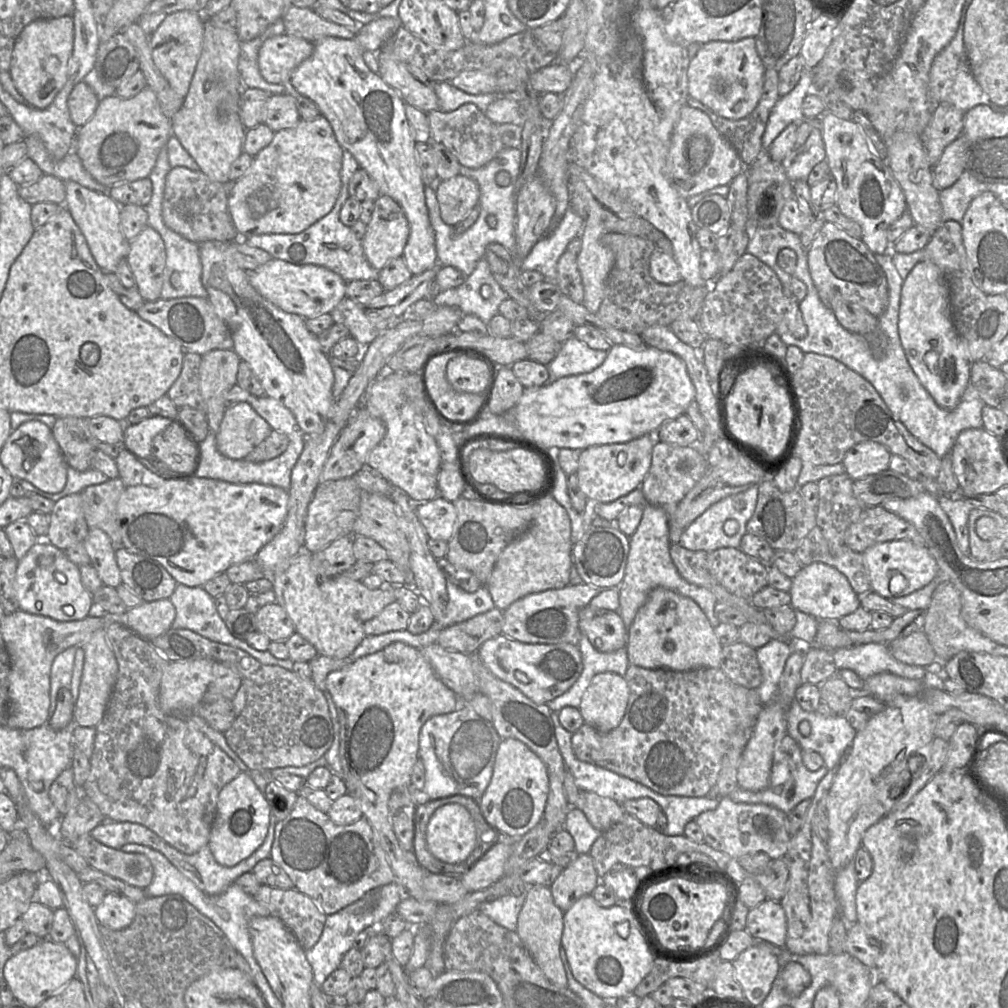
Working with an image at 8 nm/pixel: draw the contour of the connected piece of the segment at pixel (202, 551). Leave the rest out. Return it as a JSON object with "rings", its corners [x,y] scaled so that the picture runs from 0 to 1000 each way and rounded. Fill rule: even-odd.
{"rings":[[[192,471],[188,475],[166,475],[155,483],[125,483],[117,496],[114,514],[122,545],[157,558],[177,579],[200,582],[228,562],[253,556],[257,546],[280,525],[286,497],[286,487],[278,483],[257,479],[231,480]]]}

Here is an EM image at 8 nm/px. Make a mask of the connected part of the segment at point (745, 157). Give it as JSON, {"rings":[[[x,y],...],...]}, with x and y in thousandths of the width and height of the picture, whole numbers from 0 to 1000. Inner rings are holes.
{"rings":[[[760,67],[758,73],[758,83],[755,97],[748,108],[748,110],[740,117],[734,119],[724,119],[713,115],[705,108],[700,106],[698,103],[689,99],[688,97],[684,97],[683,105],[690,108],[694,108],[698,112],[700,112],[705,118],[709,127],[715,132],[715,134],[723,140],[723,142],[729,147],[735,159],[739,162],[740,165],[744,164],[750,157],[753,155],[755,150],[757,149],[756,145],[756,136],[759,131],[759,127],[764,115],[764,112],[774,98],[773,93],[773,75],[772,69]]]}

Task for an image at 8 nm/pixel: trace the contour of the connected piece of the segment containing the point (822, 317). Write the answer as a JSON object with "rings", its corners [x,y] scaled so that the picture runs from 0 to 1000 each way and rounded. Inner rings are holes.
{"rings":[[[772,223],[751,225],[743,237],[740,250],[763,264],[777,283],[779,311],[769,330],[778,341],[790,343],[798,351],[809,350],[827,355],[858,375],[877,397],[886,415],[896,420],[905,432],[934,455],[942,449],[954,428],[975,425],[974,407],[978,402],[962,379],[950,402],[943,407],[937,406],[929,400],[903,363],[891,329],[897,278],[887,263],[884,250],[868,252],[881,282],[881,302],[878,310],[871,315],[871,331],[868,334],[857,334],[839,327],[833,322],[825,307],[814,299],[804,273],[801,247],[795,242],[794,233]],[[779,246],[789,249],[791,254],[786,272],[780,271],[771,261],[772,251]]]}

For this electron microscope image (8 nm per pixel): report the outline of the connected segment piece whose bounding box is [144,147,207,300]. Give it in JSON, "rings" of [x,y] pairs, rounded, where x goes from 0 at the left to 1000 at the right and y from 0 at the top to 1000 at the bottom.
{"rings":[[[163,146],[159,150],[154,165],[147,176],[151,182],[151,195],[148,201],[143,205],[147,213],[146,224],[156,229],[164,242],[165,262],[159,297],[169,298],[180,295],[205,296],[205,289],[199,279],[200,263],[197,255],[198,242],[188,239],[169,227],[164,222],[161,215],[162,191],[164,188],[165,176],[170,168],[171,167],[167,160],[167,154]]]}

